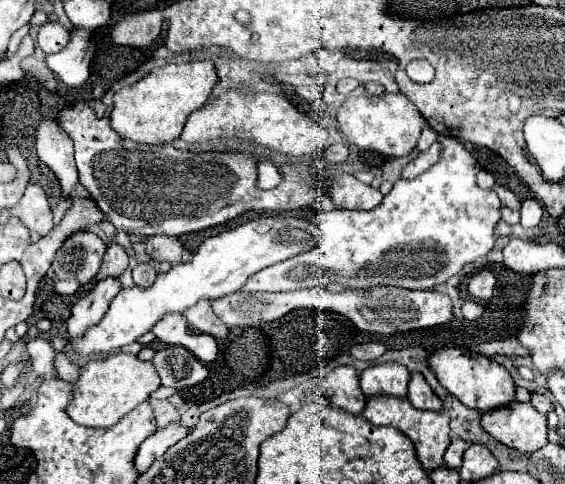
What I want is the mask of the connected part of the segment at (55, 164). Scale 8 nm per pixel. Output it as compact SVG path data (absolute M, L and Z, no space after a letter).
M42 121L36 129L36 151L38 157L56 173L62 193L70 195L74 183L78 181L78 171L74 165L74 149L68 133L56 121Z

